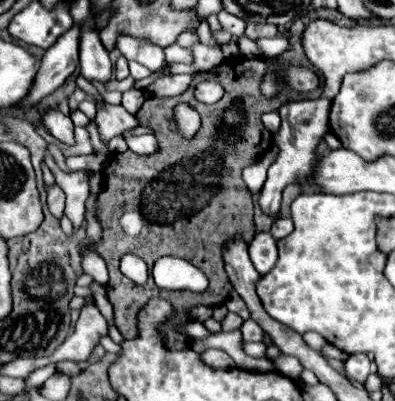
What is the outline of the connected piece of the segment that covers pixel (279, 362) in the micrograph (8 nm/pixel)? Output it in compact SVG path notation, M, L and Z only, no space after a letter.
M278 355L276 359L272 359L272 363L276 363L276 369L282 371L286 377L290 379L298 379L302 365L294 359L294 357L286 357L286 355Z

